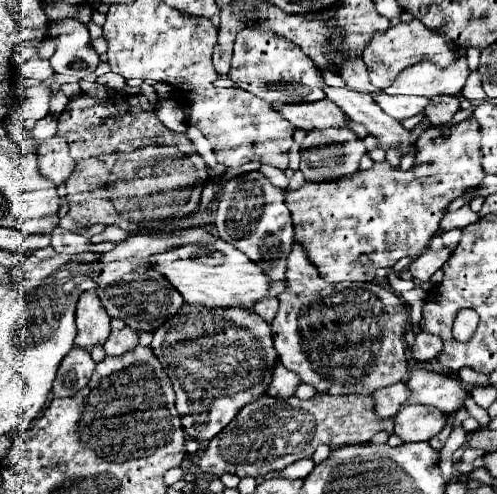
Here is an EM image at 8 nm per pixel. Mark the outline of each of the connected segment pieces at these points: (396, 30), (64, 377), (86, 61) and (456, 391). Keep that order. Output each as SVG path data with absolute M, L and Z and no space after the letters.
M413 19L411 23L399 23L389 27L385 33L377 33L363 51L363 61L369 67L371 83L377 89L385 89L391 81L405 69L419 61L431 61L437 67L447 67L461 57L461 49L455 47L453 41L445 39L445 33L439 29L429 29L421 21Z
M73 347L59 365L57 377L53 381L53 395L55 397L75 395L87 385L93 369L95 369L95 361L91 359L89 351L81 347Z
M63 17L55 21L61 31L55 37L57 49L51 57L51 67L55 73L91 73L99 63L99 55L91 47L89 31L83 23L71 17Z
M417 369L411 373L409 381L409 403L421 403L421 405L433 405L445 415L453 415L465 405L467 391L465 387L455 379L441 373Z

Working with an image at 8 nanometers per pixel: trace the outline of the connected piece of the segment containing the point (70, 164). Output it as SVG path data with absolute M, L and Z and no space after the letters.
M53 135L43 143L39 143L37 163L39 163L39 173L49 181L53 181L55 185L65 183L75 167L75 159L69 157L67 141L61 135Z

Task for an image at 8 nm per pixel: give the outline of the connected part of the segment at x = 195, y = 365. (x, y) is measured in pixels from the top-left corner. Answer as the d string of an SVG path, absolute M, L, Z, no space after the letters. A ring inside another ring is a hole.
M185 303L181 311L191 311L191 313L177 313L165 325L161 325L153 333L151 349L173 381L173 387L177 393L175 405L183 419L181 423L187 435L193 439L211 439L237 415L237 411L243 405L247 405L249 401L255 401L257 397L265 393L265 385L269 385L269 377L277 361L271 327L259 315L251 311L243 311L243 309L207 309L207 307L195 307ZM179 329L209 329L209 333L203 333L201 337L195 337L195 339L173 341L173 333Z

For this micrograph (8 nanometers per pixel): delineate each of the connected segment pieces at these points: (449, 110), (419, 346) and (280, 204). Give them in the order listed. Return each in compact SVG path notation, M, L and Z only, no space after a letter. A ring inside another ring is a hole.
M437 95L431 99L431 105L425 109L427 119L431 121L433 127L443 127L449 125L455 113L459 111L459 99L453 95Z
M417 333L417 339L415 339L415 345L413 345L413 357L417 361L429 361L433 357L437 357L443 349L443 339L437 337L437 335L431 335L431 333Z
M259 171L229 179L221 189L215 227L223 241L249 255L249 259L261 263L261 267L273 281L285 283L285 259L293 245L293 223L291 213L285 205L283 189L275 187Z

